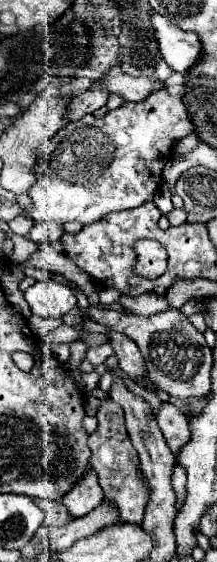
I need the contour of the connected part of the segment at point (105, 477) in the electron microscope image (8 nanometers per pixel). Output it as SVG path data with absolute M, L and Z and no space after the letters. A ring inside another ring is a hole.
M108 399L108 401L102 401L96 417L98 417L98 429L90 435L88 447L92 451L90 465L98 475L98 483L104 491L104 499L114 501L118 505L122 521L140 523L140 517L144 517L144 505L148 503L148 489L142 485L142 479L138 473L140 461L138 461L136 449L130 443L122 409L120 405Z

